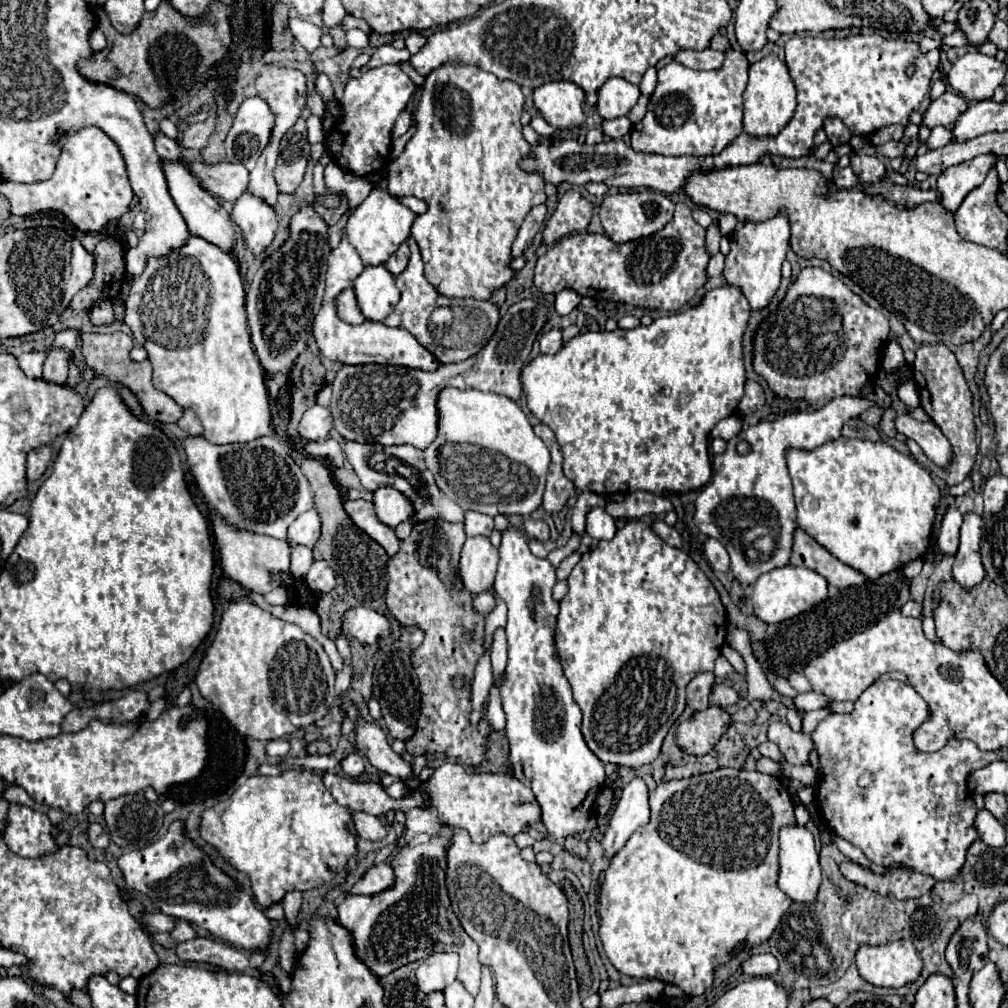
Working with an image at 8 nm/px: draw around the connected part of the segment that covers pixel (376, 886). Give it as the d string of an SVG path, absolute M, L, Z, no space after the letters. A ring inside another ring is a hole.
M378 863L370 869L366 869L366 873L362 875L362 879L358 883L352 885L350 893L380 893L382 889L388 889L388 885L392 885L394 881L394 873L390 869L388 863Z

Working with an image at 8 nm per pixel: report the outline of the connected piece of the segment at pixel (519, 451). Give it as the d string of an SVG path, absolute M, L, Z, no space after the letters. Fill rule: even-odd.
M448 387L438 397L438 413L438 437L424 449L424 463L436 477L436 485L446 497L456 501L464 511L478 511L490 517L530 515L542 505L550 451L542 443L542 439L532 431L528 417L512 399L498 393L482 393L476 389L460 391Z

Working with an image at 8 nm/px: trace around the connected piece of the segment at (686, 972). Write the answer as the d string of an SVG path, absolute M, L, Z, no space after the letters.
M720 767L710 773L700 773L690 779L672 779L666 783L660 783L650 793L650 809L652 819L648 825L636 829L632 837L626 841L626 845L610 859L608 869L604 871L604 881L600 887L598 897L598 913L602 917L600 921L600 939L604 945L604 951L612 965L628 975L628 977L646 977L646 979L662 979L666 983L672 983L680 987L686 995L702 995L714 979L716 967L724 965L732 951L740 945L760 945L770 939L774 929L780 925L780 919L784 911L792 905L790 897L784 895L776 885L776 873L778 873L778 833L782 827L796 825L794 817L794 805L790 801L790 795L786 787L780 783L774 775L764 775L758 771L746 771L746 769L732 769L732 767Z

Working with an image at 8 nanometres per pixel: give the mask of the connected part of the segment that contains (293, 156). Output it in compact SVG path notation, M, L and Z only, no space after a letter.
M300 117L280 141L280 157L274 169L278 191L292 193L300 185L308 165L308 157L310 143L306 137L306 121Z

